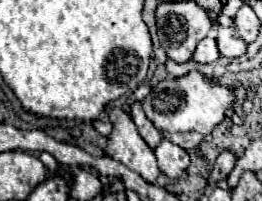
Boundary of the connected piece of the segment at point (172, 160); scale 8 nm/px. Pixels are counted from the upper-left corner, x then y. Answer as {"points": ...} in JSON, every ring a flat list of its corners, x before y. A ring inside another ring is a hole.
{"points":[[166,139,156,147,154,153,156,153,156,159,158,159,158,165,160,165,162,173,166,177,172,177,172,179,178,179,190,163,188,153,182,147,178,147,178,145,174,145]]}

